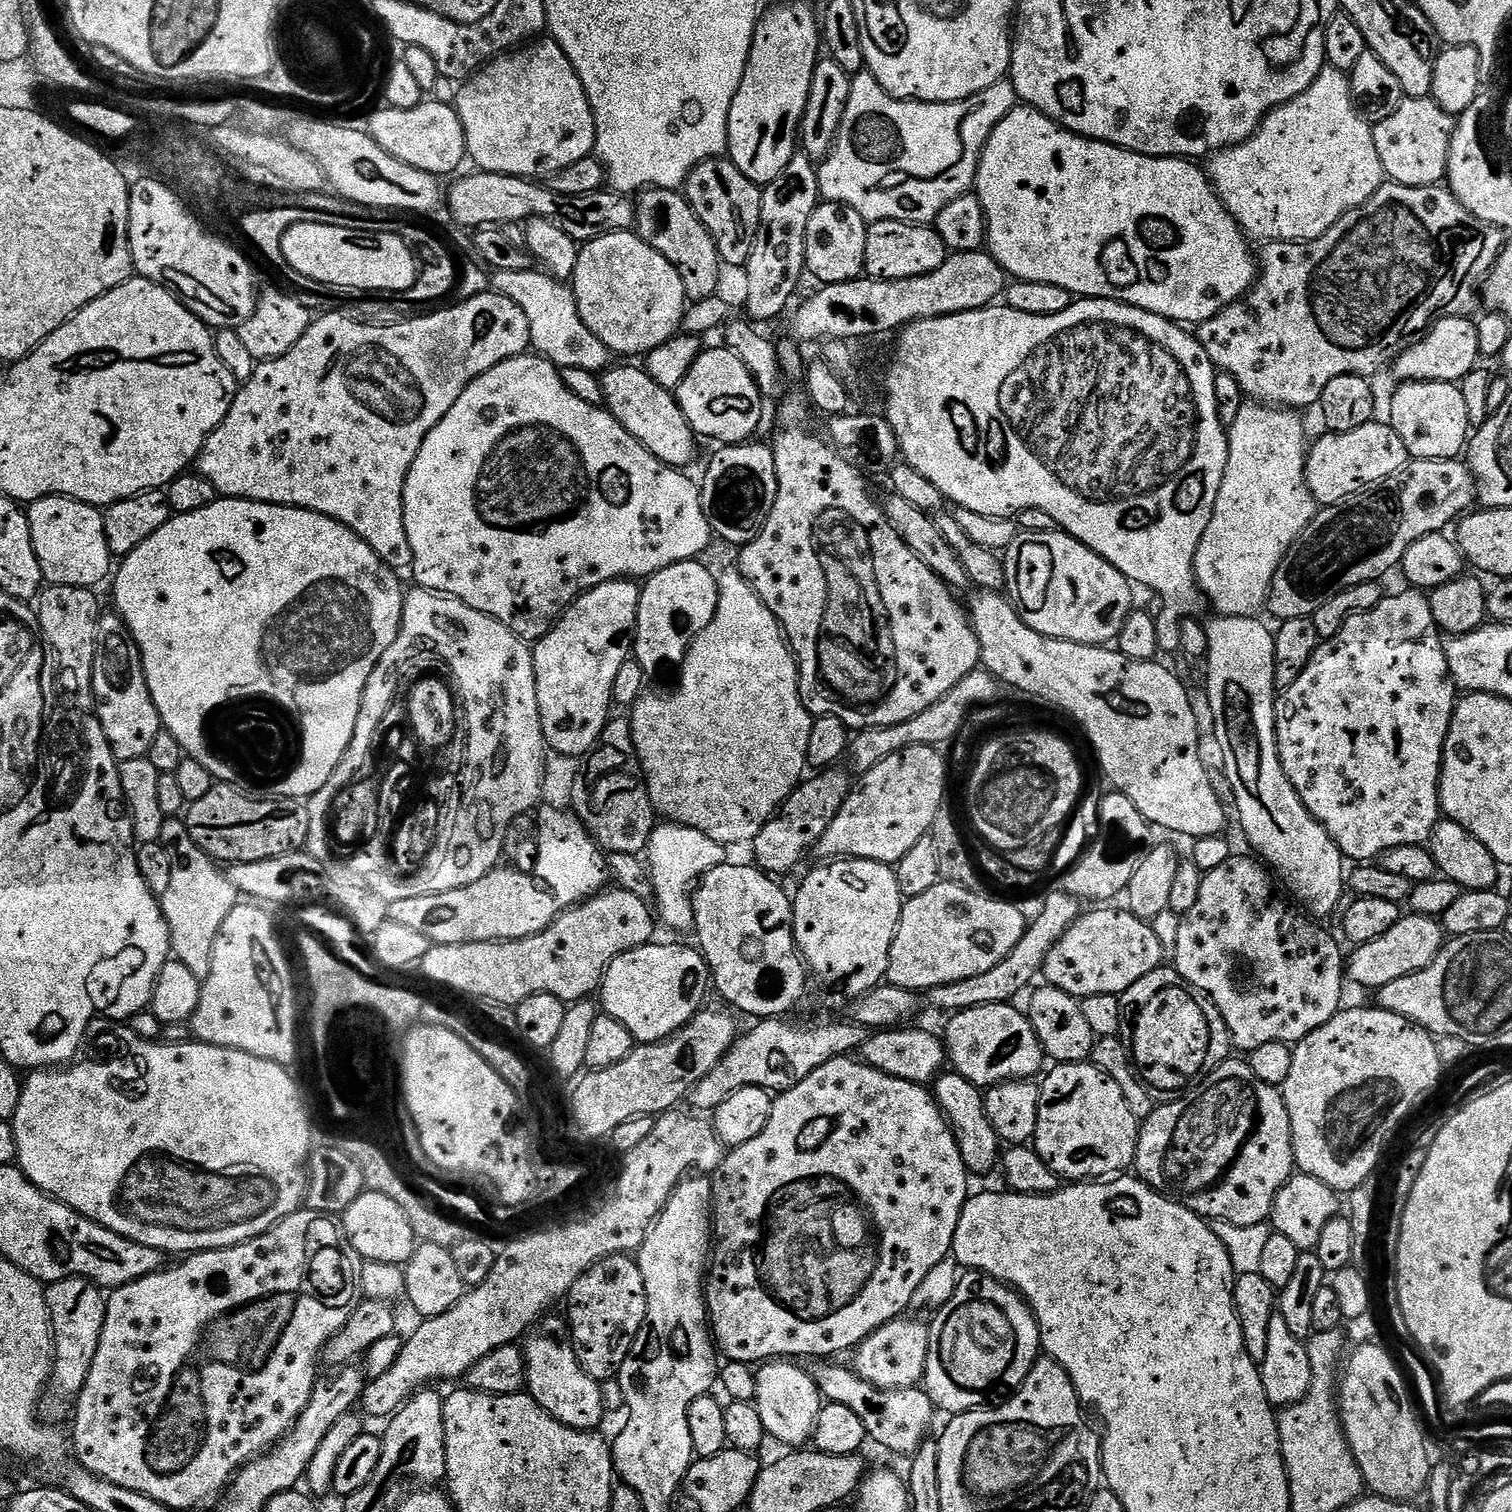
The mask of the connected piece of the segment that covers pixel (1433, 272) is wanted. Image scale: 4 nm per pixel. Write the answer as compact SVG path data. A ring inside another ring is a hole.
M1385 182L1374 195L1362 206L1350 210L1326 234L1322 234L1316 240L1278 240L1268 242L1258 252L1258 279L1249 288L1241 300L1235 300L1230 306L1226 306L1214 318L1205 320L1198 328L1200 345L1206 350L1210 362L1217 370L1229 372L1238 382L1238 386L1244 391L1249 401L1258 404L1267 404L1274 408L1286 408L1289 410L1305 410L1311 406L1319 405L1322 390L1333 378L1342 378L1342 374L1354 374L1355 376L1375 377L1375 372L1380 372L1384 367L1391 365L1410 346L1414 346L1422 339L1425 332L1438 320L1445 316L1462 316L1469 310L1472 303L1477 303L1478 289L1484 283L1484 277L1494 266L1498 254L1502 250L1506 239L1506 233L1502 228L1496 228L1478 219L1458 198L1444 186L1431 188L1411 188L1401 184Z

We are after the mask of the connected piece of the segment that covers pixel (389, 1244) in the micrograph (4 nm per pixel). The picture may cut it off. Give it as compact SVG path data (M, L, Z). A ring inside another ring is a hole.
M365 1191L342 1214L342 1227L352 1248L360 1255L361 1261L386 1262L387 1264L408 1263L417 1246L416 1235L410 1226L410 1218L402 1211L398 1202L386 1198L381 1192Z

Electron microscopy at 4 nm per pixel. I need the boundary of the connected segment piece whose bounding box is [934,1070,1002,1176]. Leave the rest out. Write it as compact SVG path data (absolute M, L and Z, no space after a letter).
M945 1070L934 1081L934 1095L940 1112L948 1121L948 1127L952 1129L954 1138L958 1142L962 1162L968 1167L969 1173L976 1175L977 1172L978 1175L984 1176L995 1164L997 1167L1002 1141L986 1114L982 1089L974 1082L962 1078L962 1074L958 1074L955 1070Z

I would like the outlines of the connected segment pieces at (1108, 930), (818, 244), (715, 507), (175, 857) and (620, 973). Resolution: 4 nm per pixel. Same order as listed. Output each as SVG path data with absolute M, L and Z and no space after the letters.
M1100 906L1097 912L1085 911L1079 919L1075 920L1066 930L1066 934L1046 954L1046 962L1042 969L1042 976L1051 987L1062 990L1066 994L1077 998L1093 996L1094 994L1110 994L1120 996L1127 988L1134 986L1138 978L1146 978L1155 968L1165 963L1166 950L1162 942L1158 942L1158 934L1154 934L1151 923L1147 920L1140 920L1127 910L1112 908L1116 906Z
M831 202L817 203L814 214L810 214L810 222L806 222L806 250L804 266L807 275L820 280L821 285L837 284L859 280L865 275L866 234L869 221L845 204Z
M756 443L717 447L700 484L702 510L713 533L735 546L743 546L760 536L766 518L770 518L770 510L774 510L774 498L778 494L778 474L772 449L767 443Z
M165 819L159 843L164 845L166 854L170 854L170 886L166 894L159 897L159 902L170 930L172 956L203 982L210 974L214 938L218 938L218 930L222 930L226 914L236 908L238 894L228 881L225 869L190 838L183 819Z
M644 944L629 952L618 954L606 970L598 989L598 1004L603 1015L618 1018L632 1032L637 1045L656 1044L666 1040L673 1032L682 1030L705 1007L704 995L710 992L708 961L699 947L687 948L684 944Z

